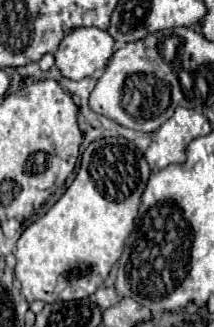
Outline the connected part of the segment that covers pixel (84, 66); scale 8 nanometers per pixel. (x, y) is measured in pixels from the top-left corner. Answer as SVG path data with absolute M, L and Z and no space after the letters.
M73 28L65 32L55 52L55 64L65 78L83 80L99 68L105 68L113 54L113 44L115 40L105 30Z

